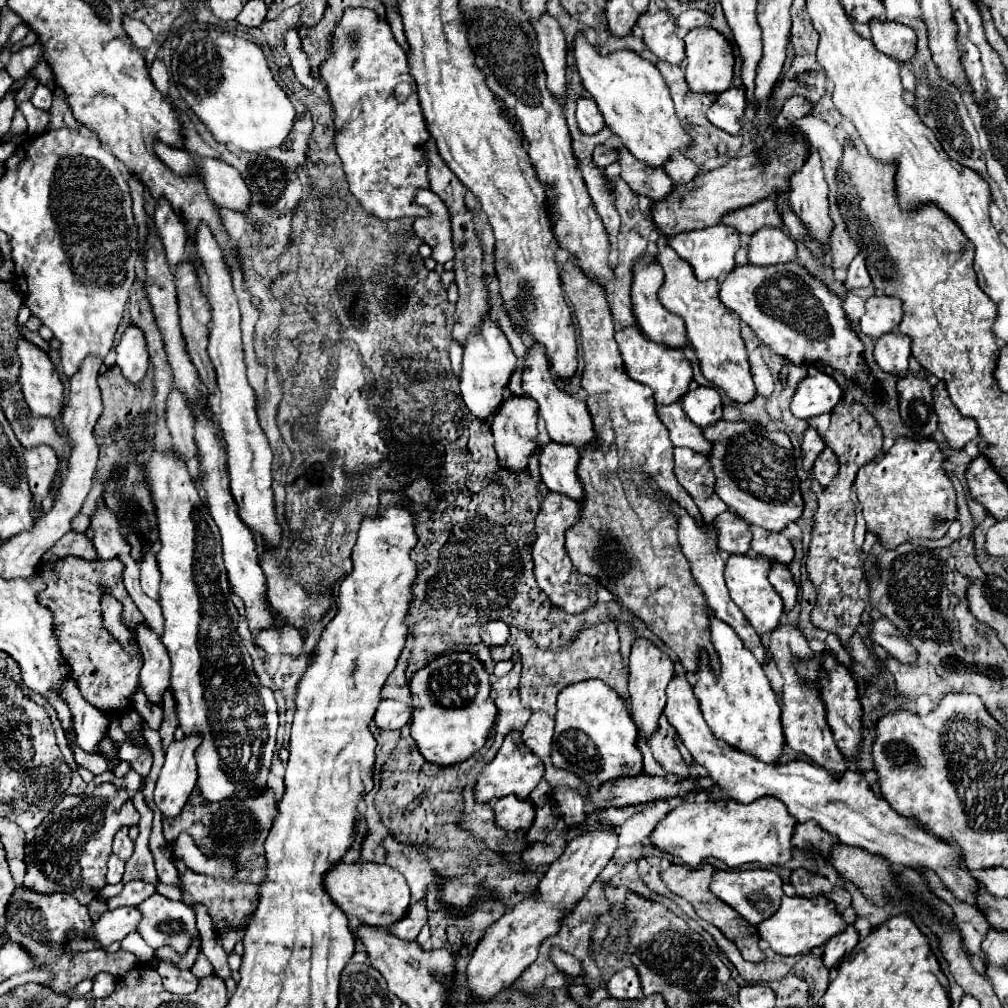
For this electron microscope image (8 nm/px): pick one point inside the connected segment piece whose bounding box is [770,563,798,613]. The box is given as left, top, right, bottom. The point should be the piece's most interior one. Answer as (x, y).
(780, 577)

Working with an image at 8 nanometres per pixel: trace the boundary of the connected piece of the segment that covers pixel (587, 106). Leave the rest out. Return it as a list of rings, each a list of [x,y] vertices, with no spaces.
[[[590,97],[578,99],[576,117],[578,117],[580,131],[586,133],[586,135],[594,135],[594,133],[598,133],[604,127],[604,119],[600,115],[600,109],[596,107],[594,99],[590,99]]]

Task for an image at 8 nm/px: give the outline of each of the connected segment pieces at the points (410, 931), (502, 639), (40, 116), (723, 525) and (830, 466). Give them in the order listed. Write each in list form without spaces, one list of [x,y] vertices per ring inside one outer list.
[[[422,899],[422,901],[416,901],[416,903],[410,905],[408,915],[406,915],[402,921],[394,923],[392,927],[388,927],[388,931],[390,931],[392,935],[400,937],[400,939],[414,941],[414,939],[418,937],[420,929],[428,923],[426,917],[428,917],[428,913],[426,913],[426,903],[424,903],[424,899]]]
[[[488,621],[480,627],[480,637],[488,647],[506,645],[508,641],[508,625],[504,621]]]
[[[30,101],[20,103],[18,109],[24,113],[26,121],[28,121],[28,133],[44,133],[50,121],[50,115],[44,111],[38,111]]]
[[[726,511],[722,515],[718,515],[712,523],[716,527],[718,533],[718,549],[732,553],[732,555],[744,555],[750,549],[750,527],[748,523],[744,523],[744,519],[740,519],[736,513]]]
[[[826,447],[814,461],[814,467],[812,467],[812,475],[814,479],[822,485],[822,487],[828,487],[828,483],[836,477],[838,473],[838,457],[836,453]]]

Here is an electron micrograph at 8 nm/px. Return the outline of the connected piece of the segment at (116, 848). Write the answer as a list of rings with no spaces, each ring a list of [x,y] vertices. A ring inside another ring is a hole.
[[[124,825],[124,827],[120,827],[120,829],[118,829],[118,833],[114,835],[112,851],[114,851],[116,855],[120,855],[122,859],[128,859],[128,857],[132,855],[134,845],[132,845],[132,841],[130,841],[130,837],[128,837],[128,827],[126,827],[126,825]]]

